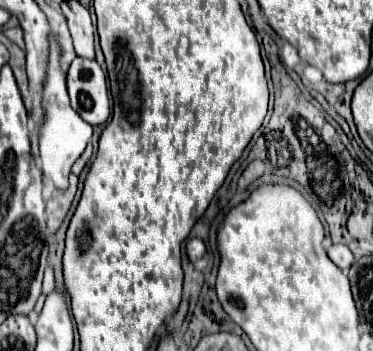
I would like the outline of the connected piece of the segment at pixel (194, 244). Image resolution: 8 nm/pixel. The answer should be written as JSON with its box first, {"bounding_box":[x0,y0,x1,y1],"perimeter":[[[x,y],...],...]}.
{"bounding_box":[186,238,206,264],"perimeter":[[[190,238],[186,242],[186,254],[188,254],[188,258],[190,258],[192,264],[196,260],[200,260],[204,256],[204,252],[206,252],[206,246],[204,246],[204,242],[200,238]]]}

